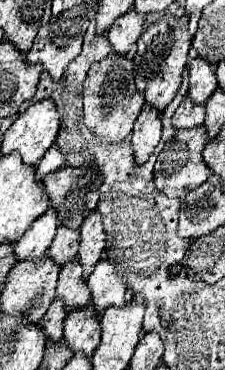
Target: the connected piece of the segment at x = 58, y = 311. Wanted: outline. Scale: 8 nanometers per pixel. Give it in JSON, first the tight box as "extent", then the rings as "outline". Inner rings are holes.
{"extent":[43,297,67,341],"outline":[[[55,297],[43,315],[43,329],[51,341],[63,341],[63,319],[67,317],[67,309],[63,309],[63,301]]]}

